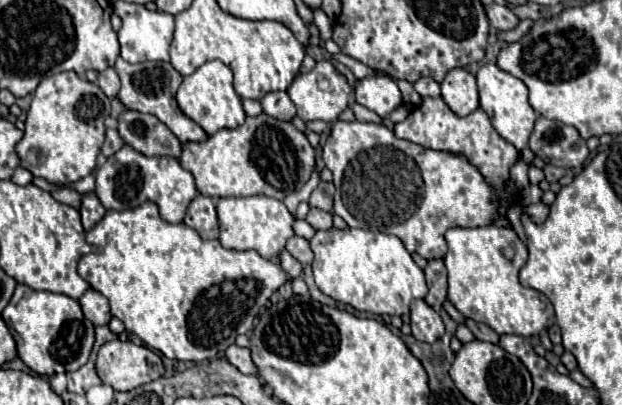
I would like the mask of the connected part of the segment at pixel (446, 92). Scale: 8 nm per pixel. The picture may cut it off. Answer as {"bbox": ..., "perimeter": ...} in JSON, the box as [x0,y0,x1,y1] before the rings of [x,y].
{"bbox":[441,68,479,116],"perimeter":[[[463,68],[451,70],[441,82],[441,96],[457,116],[467,116],[479,108],[475,76]]]}

